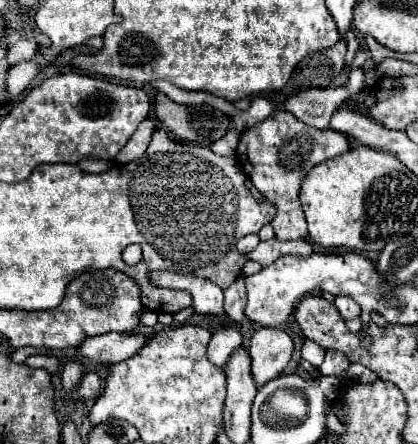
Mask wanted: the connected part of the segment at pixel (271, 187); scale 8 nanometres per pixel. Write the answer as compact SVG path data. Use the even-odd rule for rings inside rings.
M276 111L272 117L256 123L254 127L242 133L236 157L244 173L254 183L254 187L276 207L276 217L272 219L276 239L290 241L290 239L304 239L308 235L306 217L300 205L302 181L306 179L308 171L314 165L340 157L348 149L350 149L348 137L342 135L340 131L314 129L298 121L288 111Z

